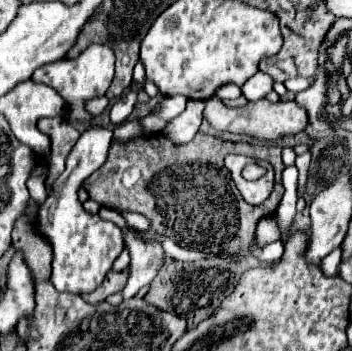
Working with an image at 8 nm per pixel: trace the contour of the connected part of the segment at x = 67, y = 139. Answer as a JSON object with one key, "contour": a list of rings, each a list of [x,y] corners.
{"contour":[[[62,116],[56,118],[42,118],[38,122],[38,130],[48,134],[52,138],[52,154],[48,162],[48,176],[46,176],[46,186],[52,186],[54,180],[62,174],[64,162],[68,152],[74,148],[76,140],[80,138],[78,130],[70,126]]]}

